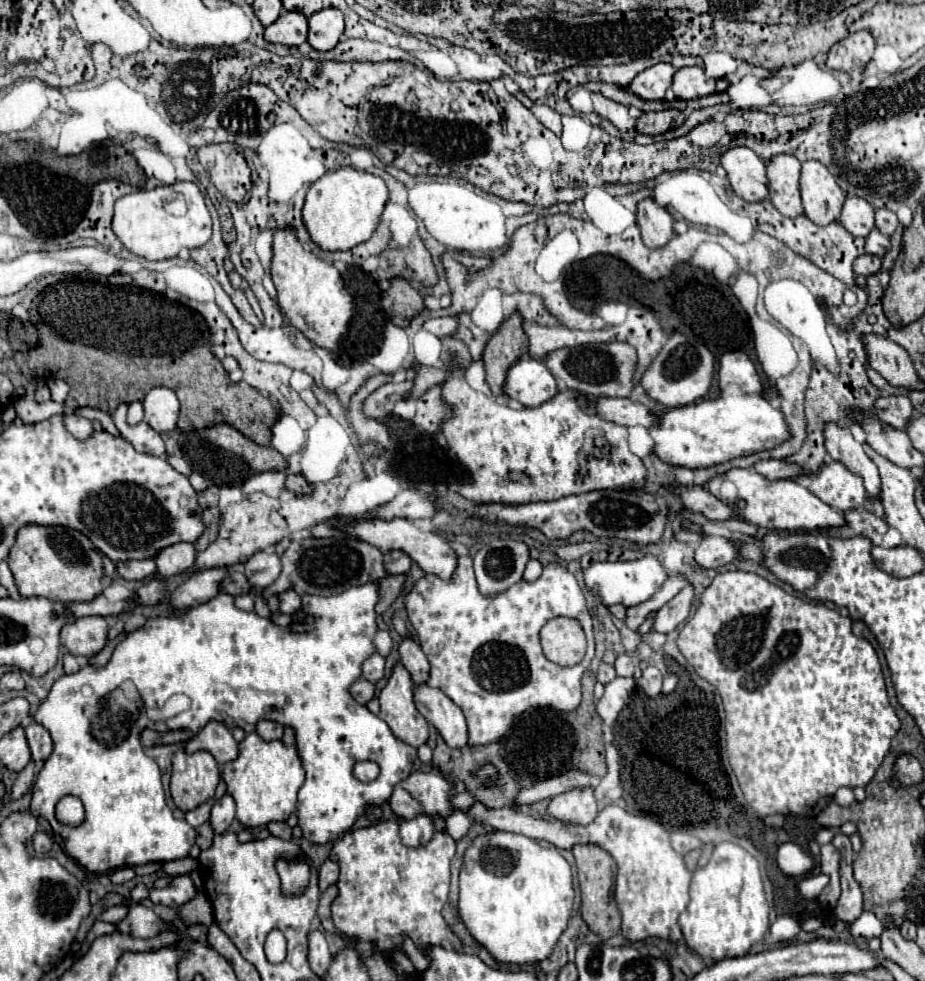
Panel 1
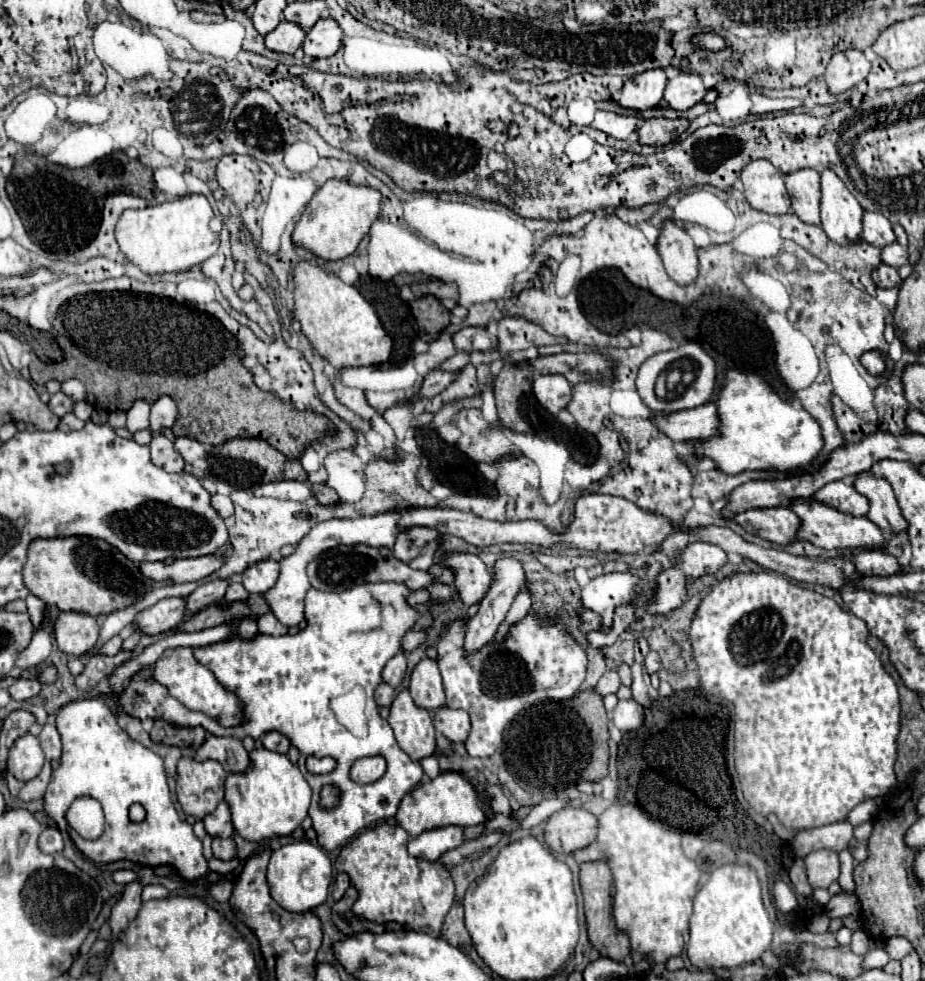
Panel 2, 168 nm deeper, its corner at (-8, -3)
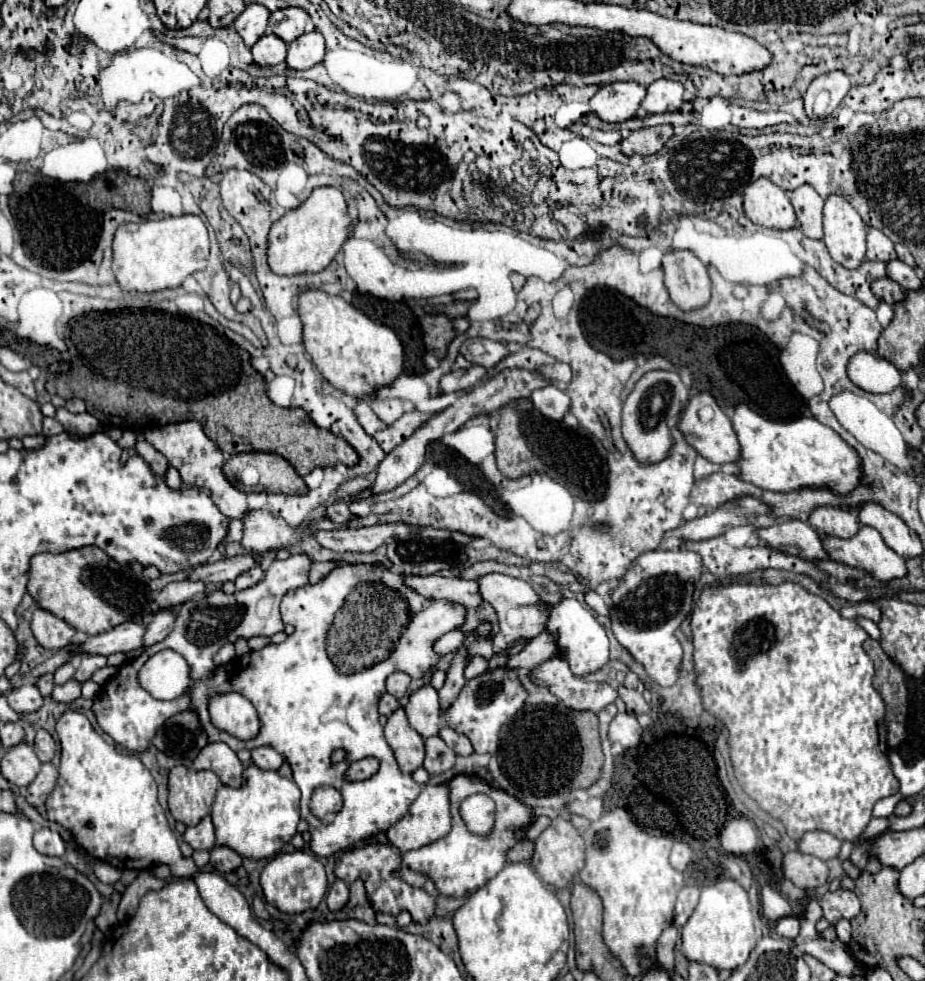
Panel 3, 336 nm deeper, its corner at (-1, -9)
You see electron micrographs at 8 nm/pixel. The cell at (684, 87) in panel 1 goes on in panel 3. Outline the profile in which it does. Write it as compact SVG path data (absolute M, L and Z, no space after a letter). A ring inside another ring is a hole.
M656 80L646 88L646 98L642 100L642 106L648 114L664 114L674 112L684 102L682 98L684 86L674 80Z

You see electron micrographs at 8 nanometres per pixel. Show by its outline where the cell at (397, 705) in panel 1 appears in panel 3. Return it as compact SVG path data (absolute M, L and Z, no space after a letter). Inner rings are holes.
M398 708L384 726L384 736L404 774L412 774L424 762L424 740L410 728L404 708Z

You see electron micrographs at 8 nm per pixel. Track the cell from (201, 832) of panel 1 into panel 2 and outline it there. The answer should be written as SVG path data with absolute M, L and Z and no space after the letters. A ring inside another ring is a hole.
M213 838L213 856L219 860L231 860L235 858L235 842L233 838Z

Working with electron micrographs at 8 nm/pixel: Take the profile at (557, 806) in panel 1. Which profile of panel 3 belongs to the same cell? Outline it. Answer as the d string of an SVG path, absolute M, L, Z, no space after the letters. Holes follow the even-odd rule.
M562 816L554 818L552 824L536 840L536 850L532 856L532 866L542 880L558 890L566 890L576 882L578 872L584 868L584 840L580 832Z

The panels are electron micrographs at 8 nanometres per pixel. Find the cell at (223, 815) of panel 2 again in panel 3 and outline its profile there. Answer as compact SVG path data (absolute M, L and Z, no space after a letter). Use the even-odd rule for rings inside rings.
M206 816L206 818L202 818L200 824L186 828L184 840L186 840L194 850L210 850L210 848L214 846L214 842L216 842L212 818Z

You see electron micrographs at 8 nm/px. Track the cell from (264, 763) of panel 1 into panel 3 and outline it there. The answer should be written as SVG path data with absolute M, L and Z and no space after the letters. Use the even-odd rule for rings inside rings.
M248 766L244 770L244 782L240 788L220 786L216 792L216 802L210 814L216 830L216 846L228 846L234 852L238 852L242 858L252 858L252 860L276 856L296 834L296 826L300 820L298 804L300 804L300 790L292 780L286 780L272 770L260 770L256 766Z

